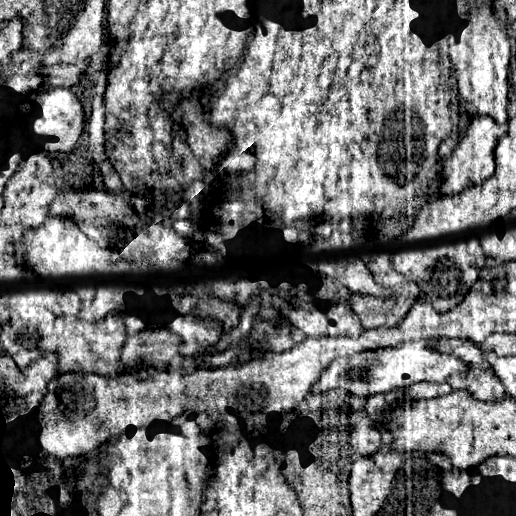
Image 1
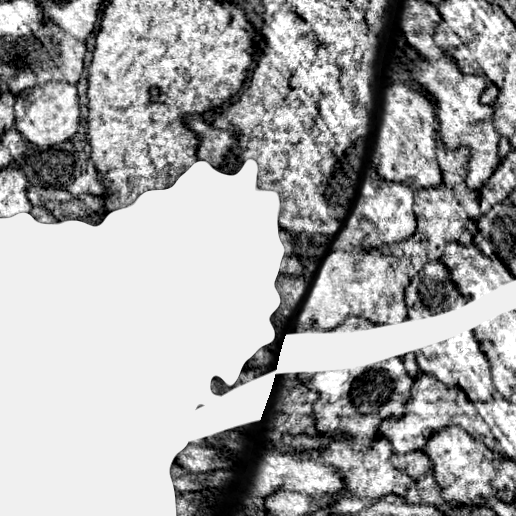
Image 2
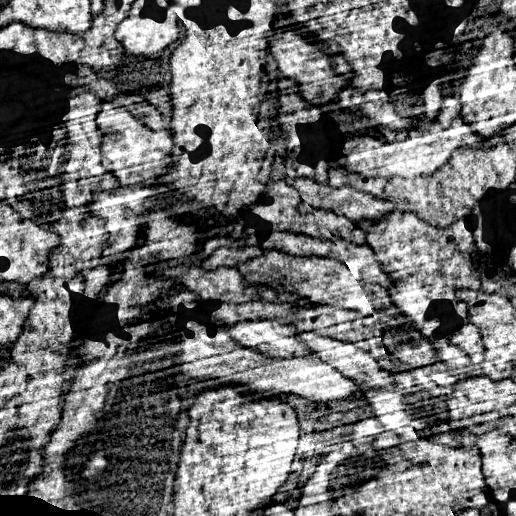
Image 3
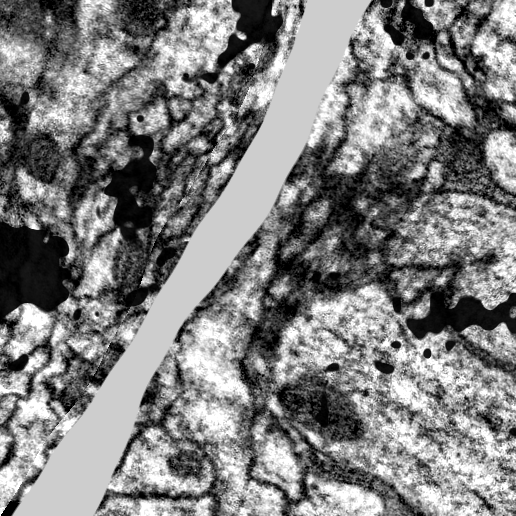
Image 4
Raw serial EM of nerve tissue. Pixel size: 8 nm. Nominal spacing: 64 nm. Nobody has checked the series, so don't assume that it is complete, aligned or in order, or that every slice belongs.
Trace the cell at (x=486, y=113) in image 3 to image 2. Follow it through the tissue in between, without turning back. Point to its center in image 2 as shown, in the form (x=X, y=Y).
(x=404, y=116)

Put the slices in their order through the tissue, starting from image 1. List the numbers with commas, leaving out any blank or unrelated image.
1, 4, 2, 3

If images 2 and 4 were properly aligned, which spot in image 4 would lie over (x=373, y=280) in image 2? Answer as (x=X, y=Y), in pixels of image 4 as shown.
(x=213, y=412)

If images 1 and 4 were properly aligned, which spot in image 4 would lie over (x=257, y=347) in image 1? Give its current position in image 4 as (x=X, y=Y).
(x=89, y=190)

